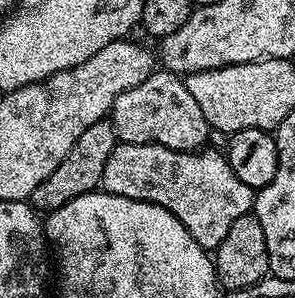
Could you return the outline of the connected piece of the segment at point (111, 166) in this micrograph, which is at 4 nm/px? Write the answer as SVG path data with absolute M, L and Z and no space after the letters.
M119 143L104 163L101 188L112 195L156 203L172 211L202 249L217 251L232 223L253 210L256 191L232 171L225 152L210 148L185 153L152 143Z

